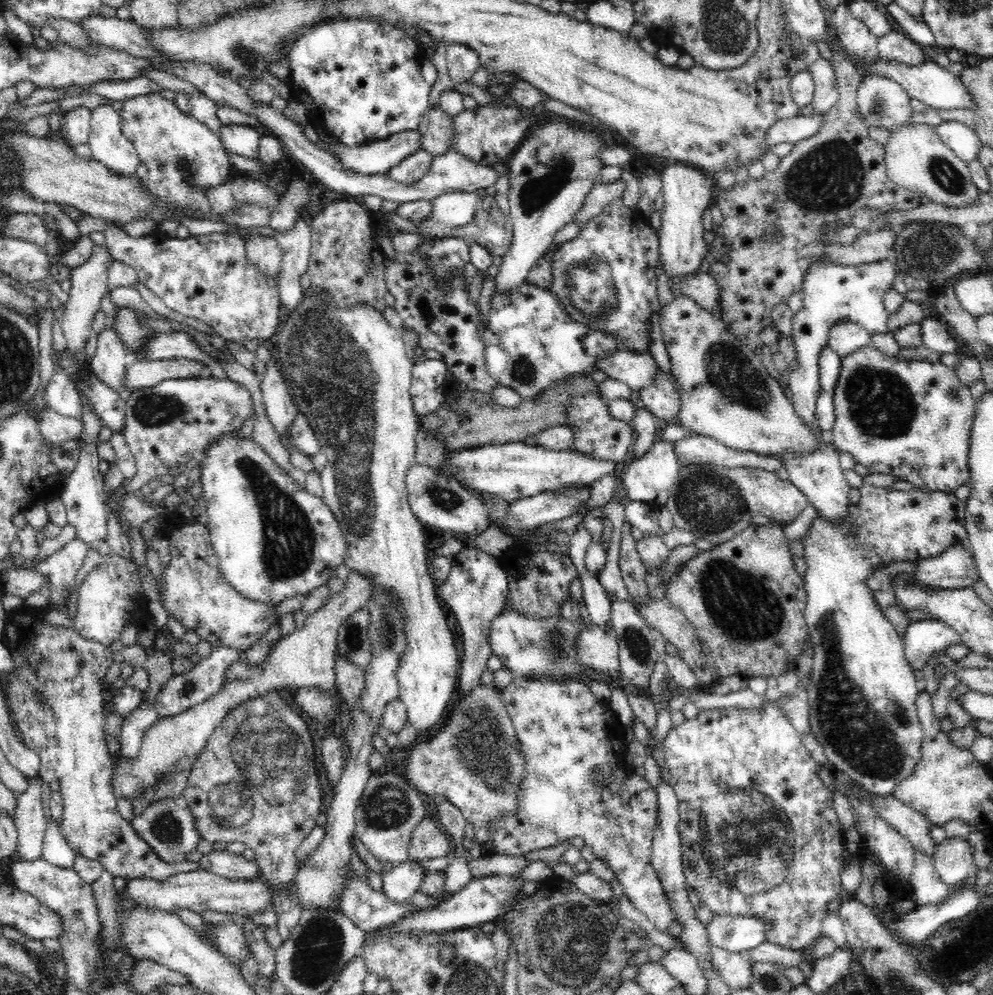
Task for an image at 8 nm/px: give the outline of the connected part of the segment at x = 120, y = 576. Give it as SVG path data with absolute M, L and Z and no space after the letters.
M112 551L110 555L102 556L102 562L88 573L79 590L78 609L71 627L84 638L110 646L120 638L124 626L136 626L140 631L150 620L138 566L131 555L122 557Z

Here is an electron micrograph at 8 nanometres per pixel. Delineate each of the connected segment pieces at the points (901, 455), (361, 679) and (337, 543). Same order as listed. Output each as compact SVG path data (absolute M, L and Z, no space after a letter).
M872 345L863 346L841 358L838 380L833 392L833 407L836 415L834 426L830 432L832 443L841 452L849 452L854 456L856 463L868 468L869 474L886 474L897 477L899 480L910 482L922 491L939 491L953 494L954 490L969 482L970 468L968 464L971 430L976 416L977 402L970 393L970 387L962 384L952 367L948 367L940 361L911 361L898 357L890 357Z
M336 656L335 673L339 692L350 707L360 702L365 684L365 671L352 664L349 660Z
M234 431L219 438L214 444L211 444L204 453L204 460L200 464L202 468L202 495L204 498L209 522L207 523L210 530L212 545L216 556L218 556L218 564L220 573L236 593L242 594L248 600L255 602L264 602L273 606L280 606L286 598L292 598L296 595L308 595L315 588L322 586L330 577L334 576L336 566L345 562L344 557L348 546L346 545L346 536L342 535L342 528L338 525L338 520L332 515L330 507L324 503L324 498L313 497L304 489L298 487L298 483L284 471L262 447L257 446L252 436L241 438L238 431Z

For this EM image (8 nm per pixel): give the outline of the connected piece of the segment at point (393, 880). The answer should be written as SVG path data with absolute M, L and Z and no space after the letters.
M416 861L390 866L381 872L383 893L396 904L404 904L419 891L425 870Z

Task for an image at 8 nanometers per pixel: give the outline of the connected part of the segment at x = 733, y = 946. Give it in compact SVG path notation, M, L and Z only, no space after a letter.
M713 915L705 927L710 943L730 953L754 950L762 942L768 942L769 924L760 918Z

